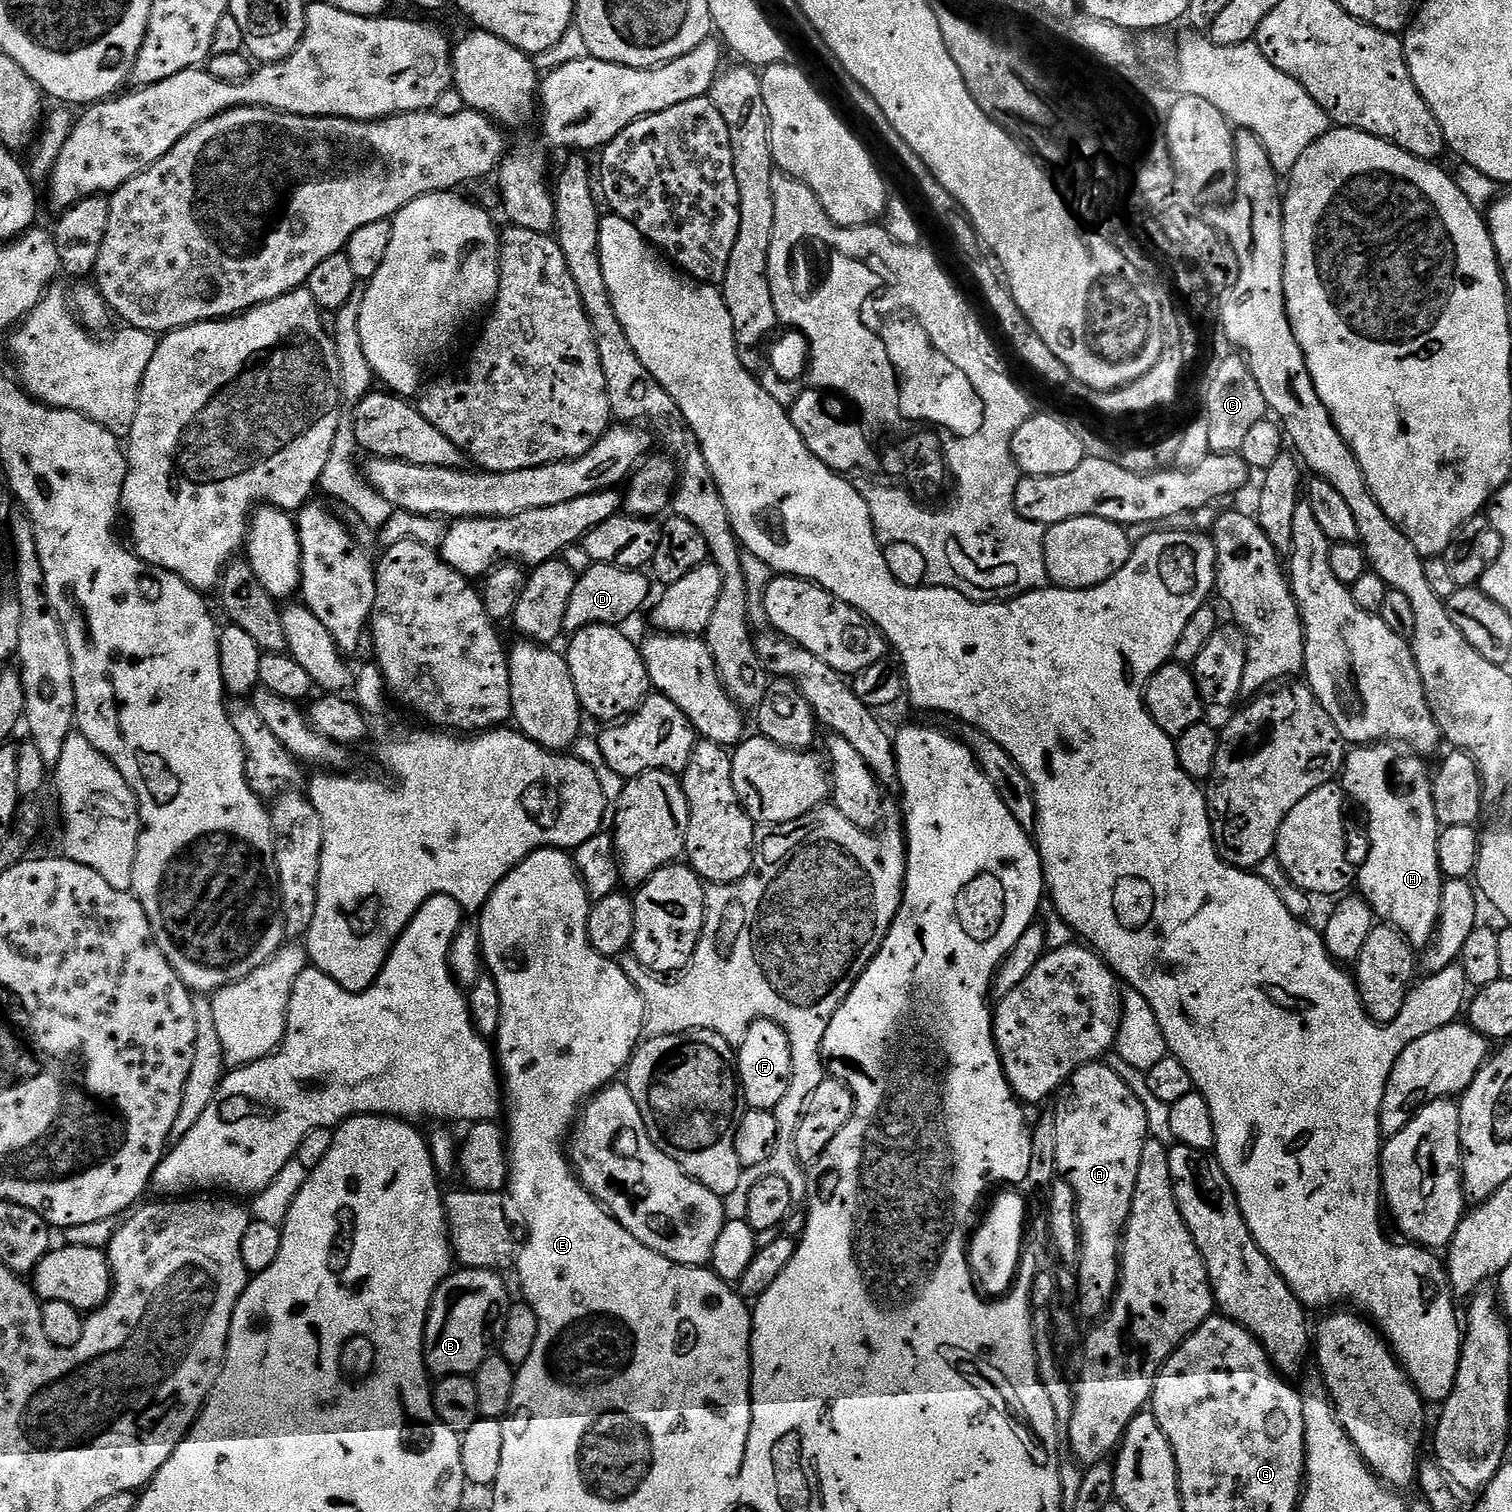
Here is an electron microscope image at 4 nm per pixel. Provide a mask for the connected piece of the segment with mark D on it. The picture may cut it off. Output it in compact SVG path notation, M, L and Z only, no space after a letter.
M592 564L576 577L574 594L566 602L564 632L571 634L591 624L627 625L627 620L648 600L650 580L643 571L620 568L617 564Z

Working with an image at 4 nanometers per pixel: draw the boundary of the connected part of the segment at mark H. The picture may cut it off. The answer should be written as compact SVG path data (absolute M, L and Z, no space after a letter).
M1388 742L1353 747L1344 757L1342 787L1349 801L1357 800L1364 807L1364 816L1368 819L1368 853L1364 856L1364 865L1358 868L1359 895L1371 906L1377 921L1395 928L1413 949L1423 950L1433 941L1439 916L1442 877L1437 866L1436 843L1442 825L1436 820L1432 780L1430 772L1424 769L1425 763L1396 748L1399 747Z

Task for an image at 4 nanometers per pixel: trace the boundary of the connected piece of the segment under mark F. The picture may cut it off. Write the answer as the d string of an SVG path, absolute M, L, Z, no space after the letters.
M769 1020L754 1021L746 1030L743 1040L738 1045L738 1051L736 1052L736 1070L740 1082L743 1103L749 1109L757 1108L763 1112L775 1110L778 1102L782 1102L782 1098L786 1098L786 1090L790 1086L790 1078L792 1077L790 1042L788 1041L788 1035L782 1030L782 1026L778 1026Z

